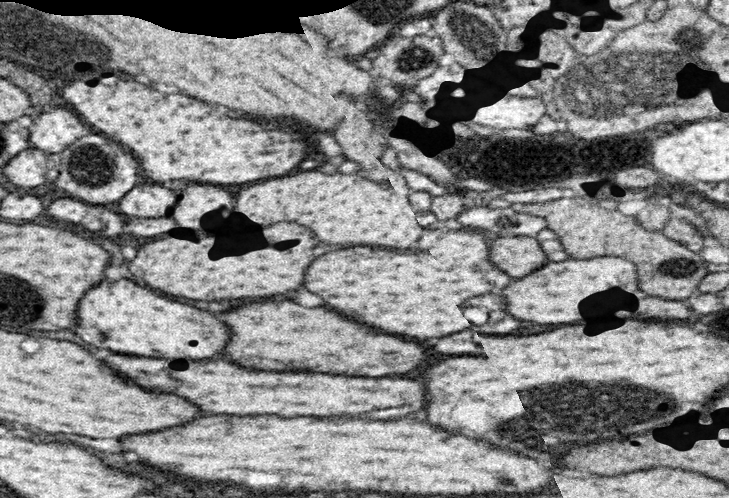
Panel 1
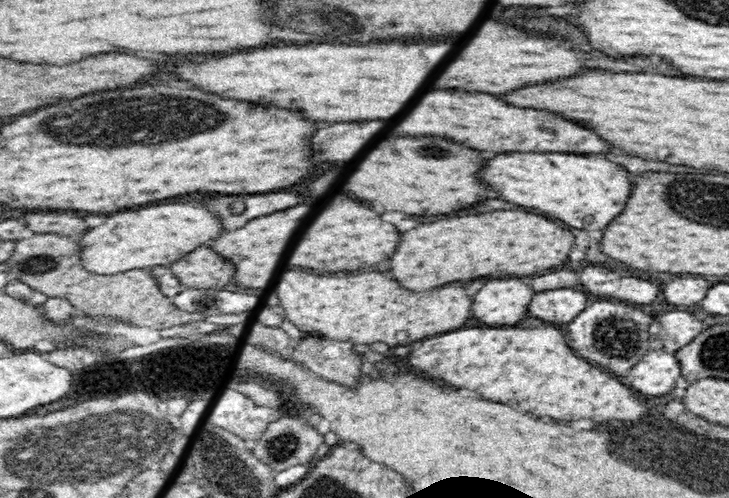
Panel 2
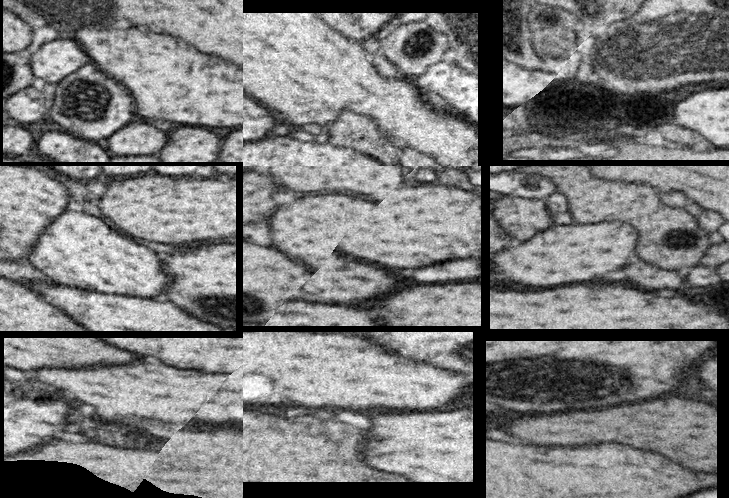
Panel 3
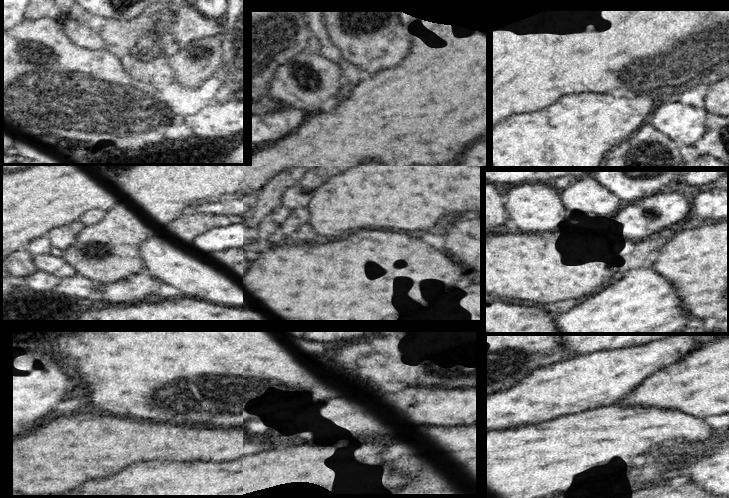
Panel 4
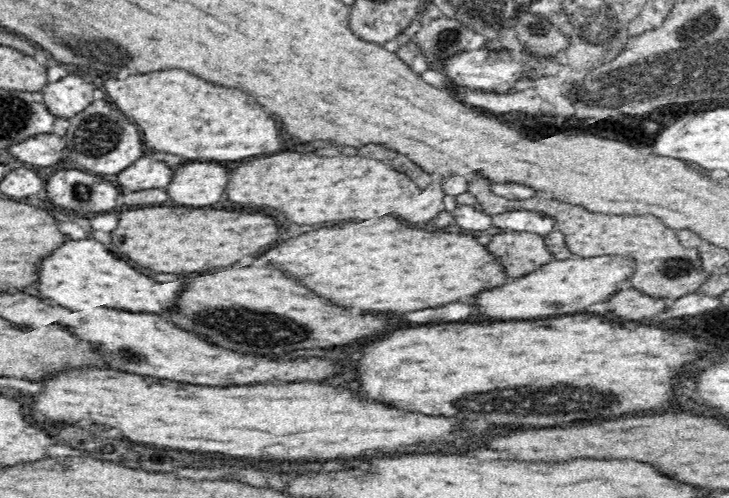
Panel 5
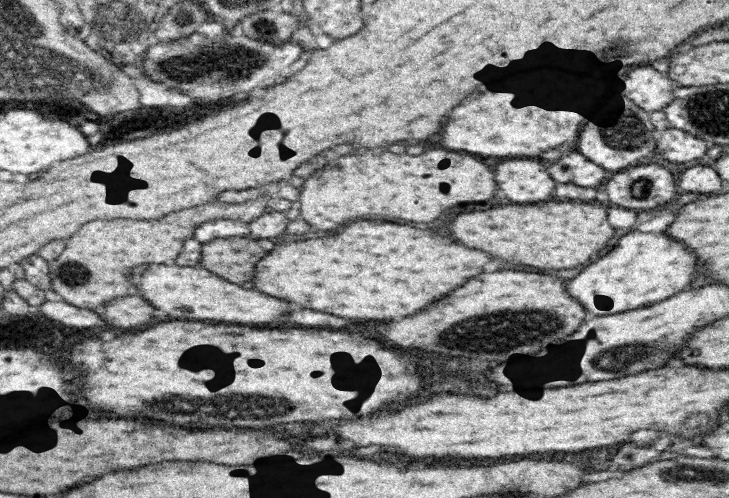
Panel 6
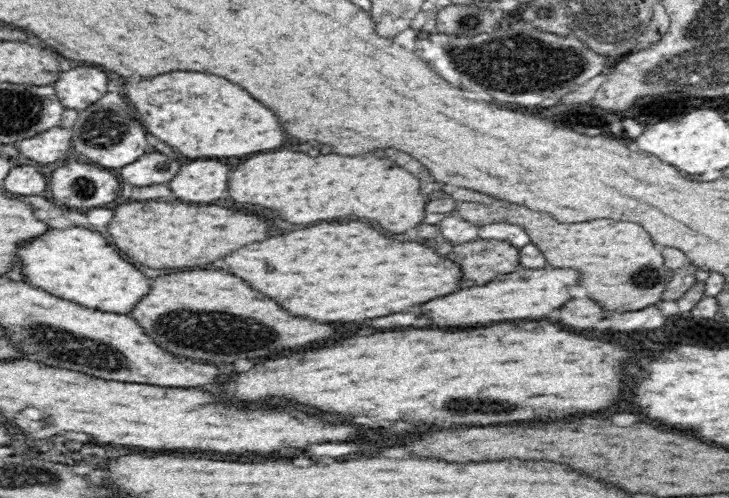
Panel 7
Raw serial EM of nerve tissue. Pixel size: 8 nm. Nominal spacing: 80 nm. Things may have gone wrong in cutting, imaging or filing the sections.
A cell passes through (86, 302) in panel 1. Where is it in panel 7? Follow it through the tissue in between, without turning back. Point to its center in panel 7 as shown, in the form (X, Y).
(76, 264)

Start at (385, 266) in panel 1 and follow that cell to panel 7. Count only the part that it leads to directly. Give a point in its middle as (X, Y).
(335, 271)

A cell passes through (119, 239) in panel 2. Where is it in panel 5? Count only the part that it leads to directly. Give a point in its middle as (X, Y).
(560, 288)

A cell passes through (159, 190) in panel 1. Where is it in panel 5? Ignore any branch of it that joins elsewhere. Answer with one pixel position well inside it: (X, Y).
(148, 173)

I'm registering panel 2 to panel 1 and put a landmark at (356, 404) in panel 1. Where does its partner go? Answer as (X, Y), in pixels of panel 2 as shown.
(358, 135)

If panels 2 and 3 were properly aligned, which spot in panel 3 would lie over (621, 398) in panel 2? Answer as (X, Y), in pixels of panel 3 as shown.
(92, 43)

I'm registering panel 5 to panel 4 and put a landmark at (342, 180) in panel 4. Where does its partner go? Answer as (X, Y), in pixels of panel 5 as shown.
(392, 174)

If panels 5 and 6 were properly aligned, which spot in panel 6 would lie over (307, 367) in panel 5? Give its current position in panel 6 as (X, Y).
(431, 371)

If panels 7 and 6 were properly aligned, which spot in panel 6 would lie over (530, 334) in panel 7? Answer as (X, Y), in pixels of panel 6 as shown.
(198, 334)

